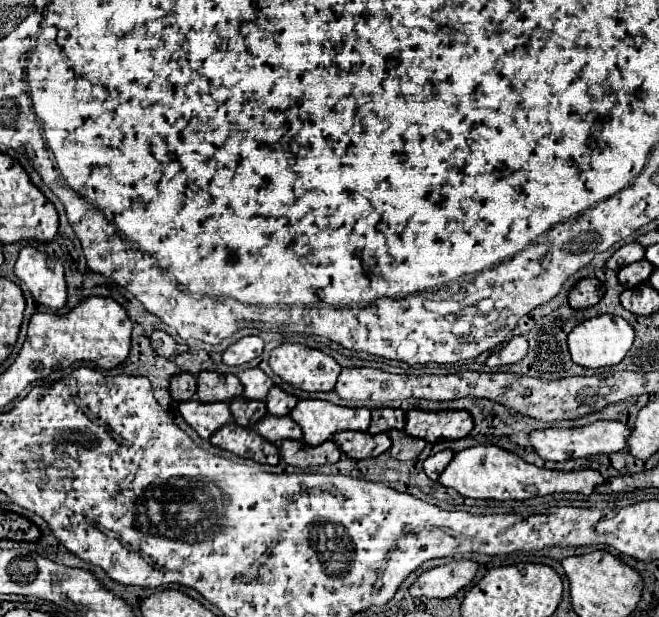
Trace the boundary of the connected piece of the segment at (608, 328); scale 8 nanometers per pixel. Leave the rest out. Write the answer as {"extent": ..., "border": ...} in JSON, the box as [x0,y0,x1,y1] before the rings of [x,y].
{"extent":[568,316,634,368],"border":[[[596,316],[590,318],[582,324],[578,324],[570,334],[568,334],[568,348],[570,356],[578,366],[584,368],[602,368],[602,366],[614,366],[618,364],[626,352],[630,350],[634,340],[634,328],[620,316]]]}

